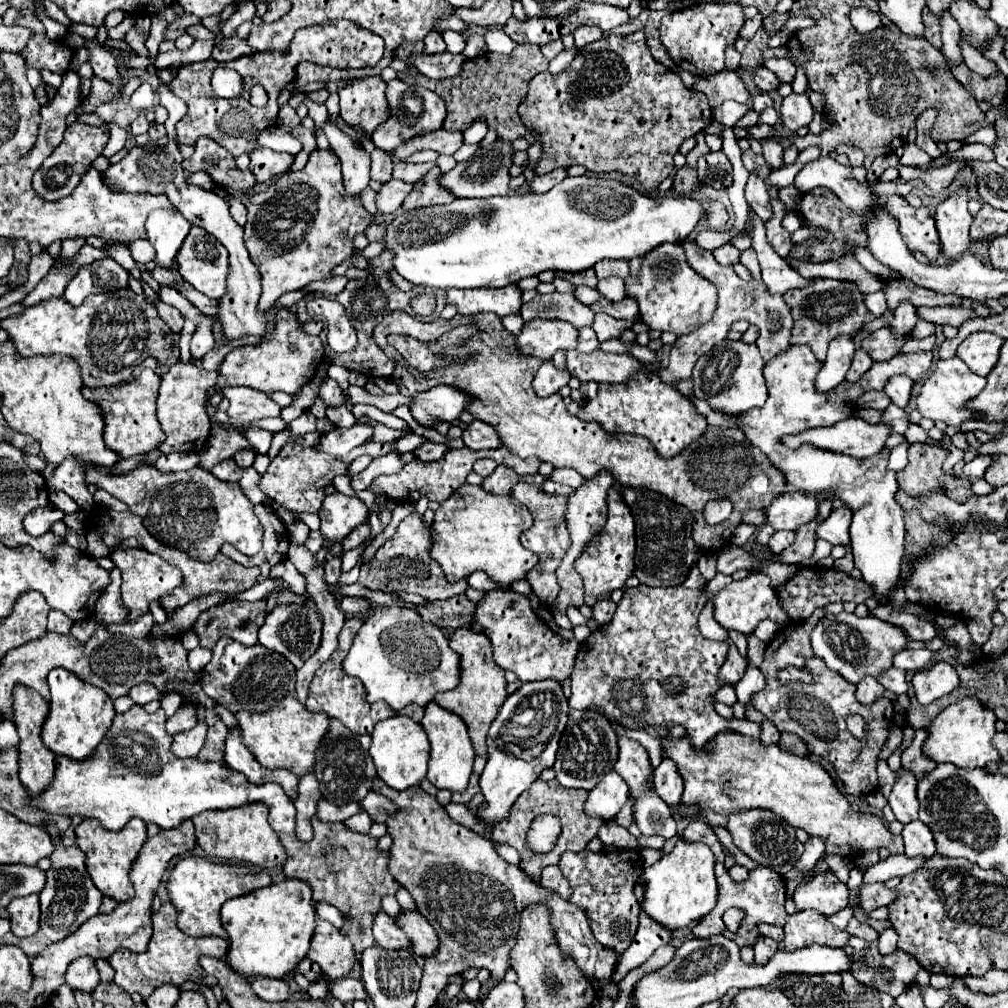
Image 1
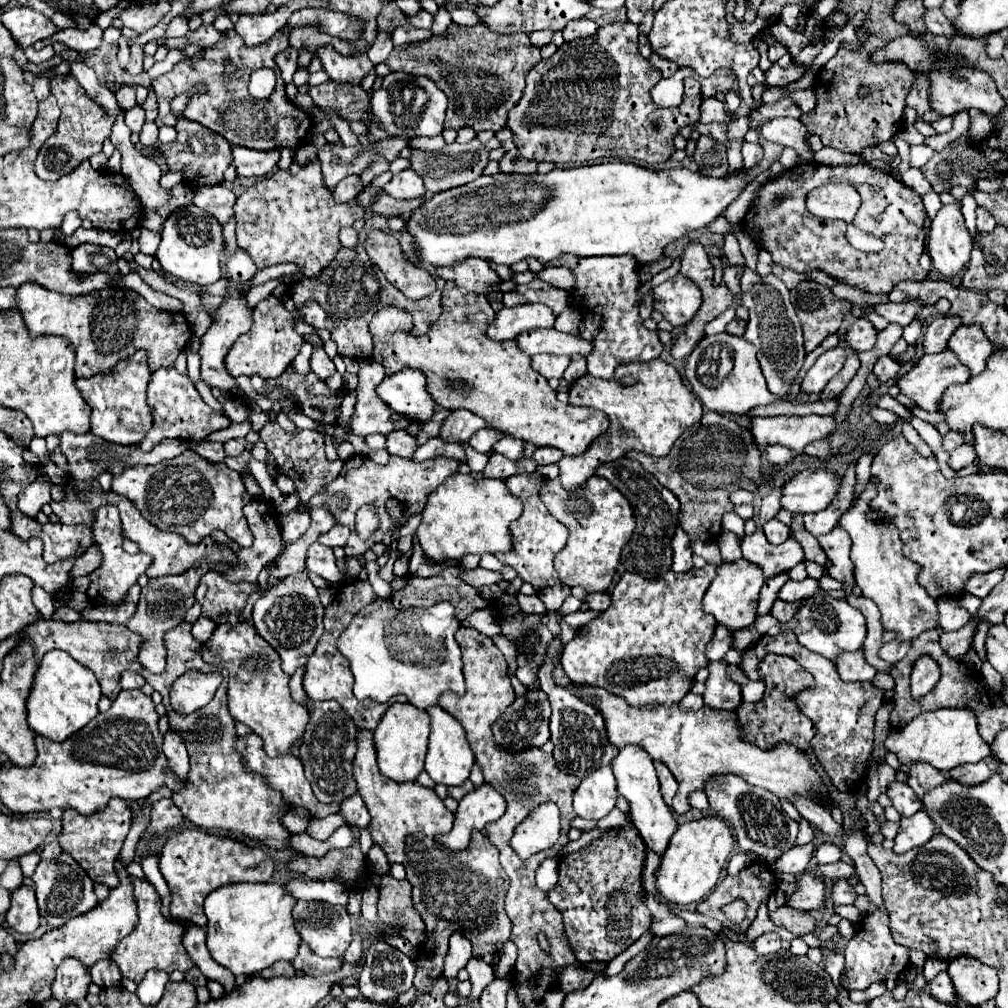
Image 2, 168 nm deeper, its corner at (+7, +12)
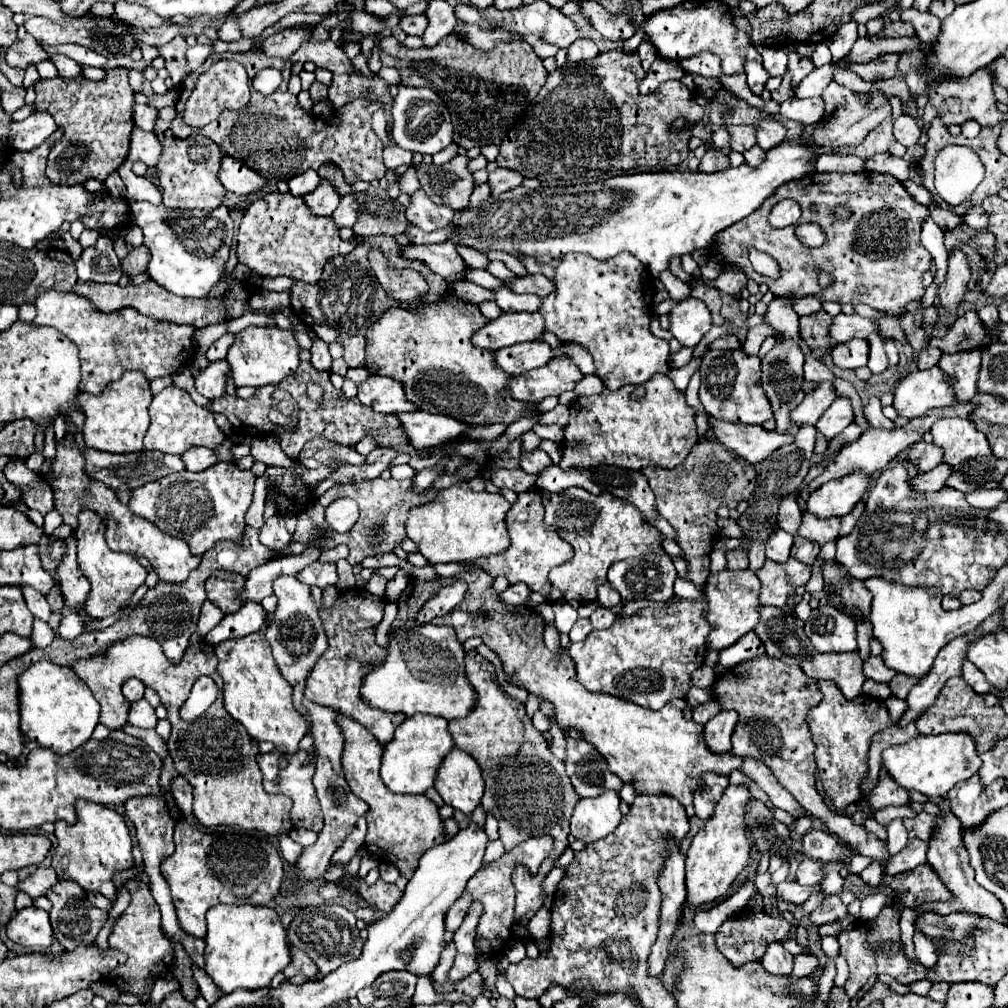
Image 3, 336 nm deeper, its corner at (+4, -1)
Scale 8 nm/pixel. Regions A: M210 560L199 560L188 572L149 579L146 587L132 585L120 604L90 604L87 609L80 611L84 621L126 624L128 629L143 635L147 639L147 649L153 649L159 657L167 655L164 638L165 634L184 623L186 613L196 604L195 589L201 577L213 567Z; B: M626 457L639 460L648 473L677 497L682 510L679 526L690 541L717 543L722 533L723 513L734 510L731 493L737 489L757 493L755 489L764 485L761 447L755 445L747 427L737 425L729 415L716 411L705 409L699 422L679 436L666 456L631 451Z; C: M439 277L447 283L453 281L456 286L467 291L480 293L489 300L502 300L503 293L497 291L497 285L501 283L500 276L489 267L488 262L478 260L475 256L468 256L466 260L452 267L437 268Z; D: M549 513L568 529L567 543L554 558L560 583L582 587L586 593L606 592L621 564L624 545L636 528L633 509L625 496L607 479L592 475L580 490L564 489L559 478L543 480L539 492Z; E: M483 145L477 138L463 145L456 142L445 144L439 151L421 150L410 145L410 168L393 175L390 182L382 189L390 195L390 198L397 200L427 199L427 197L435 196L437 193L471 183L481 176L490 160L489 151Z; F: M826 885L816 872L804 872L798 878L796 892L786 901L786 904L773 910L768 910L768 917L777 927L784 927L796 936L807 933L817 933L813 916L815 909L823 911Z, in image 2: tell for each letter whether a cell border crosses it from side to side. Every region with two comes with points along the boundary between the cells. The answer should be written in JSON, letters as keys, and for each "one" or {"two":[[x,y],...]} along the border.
{"A":{"two":[[142,587],[139,591],[139,598],[134,613],[126,623]]},"B":"one","C":"one","D":"one","E":{"two":[[409,168],[423,182],[428,196]]},"F":{"two":[[785,904],[800,909],[814,913]]}}

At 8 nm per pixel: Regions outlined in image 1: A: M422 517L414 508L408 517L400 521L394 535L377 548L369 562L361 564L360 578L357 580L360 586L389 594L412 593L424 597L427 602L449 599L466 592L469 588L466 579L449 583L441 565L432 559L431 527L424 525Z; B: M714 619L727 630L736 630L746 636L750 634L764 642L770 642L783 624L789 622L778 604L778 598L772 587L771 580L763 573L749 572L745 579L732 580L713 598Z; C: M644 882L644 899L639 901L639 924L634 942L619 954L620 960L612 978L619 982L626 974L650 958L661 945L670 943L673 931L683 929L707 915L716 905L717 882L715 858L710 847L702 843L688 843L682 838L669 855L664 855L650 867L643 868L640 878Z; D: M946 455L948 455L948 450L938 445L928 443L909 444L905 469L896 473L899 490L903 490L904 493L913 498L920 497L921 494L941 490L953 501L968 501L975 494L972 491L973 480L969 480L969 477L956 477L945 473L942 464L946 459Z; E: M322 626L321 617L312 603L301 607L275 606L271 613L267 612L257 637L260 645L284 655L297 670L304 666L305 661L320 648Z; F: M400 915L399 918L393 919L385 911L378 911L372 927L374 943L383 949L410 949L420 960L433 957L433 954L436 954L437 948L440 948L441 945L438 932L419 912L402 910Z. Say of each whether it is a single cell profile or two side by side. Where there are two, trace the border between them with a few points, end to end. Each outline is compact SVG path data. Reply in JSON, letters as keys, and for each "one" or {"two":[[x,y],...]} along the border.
{"A":"one","B":{"two":[[780,626],[771,619],[765,619],[751,631],[752,633]]},"C":{"two":[[641,912],[644,912],[660,925],[672,931]]},"D":"one","E":"one","F":{"two":[[395,919],[395,922],[408,938],[410,948]]}}

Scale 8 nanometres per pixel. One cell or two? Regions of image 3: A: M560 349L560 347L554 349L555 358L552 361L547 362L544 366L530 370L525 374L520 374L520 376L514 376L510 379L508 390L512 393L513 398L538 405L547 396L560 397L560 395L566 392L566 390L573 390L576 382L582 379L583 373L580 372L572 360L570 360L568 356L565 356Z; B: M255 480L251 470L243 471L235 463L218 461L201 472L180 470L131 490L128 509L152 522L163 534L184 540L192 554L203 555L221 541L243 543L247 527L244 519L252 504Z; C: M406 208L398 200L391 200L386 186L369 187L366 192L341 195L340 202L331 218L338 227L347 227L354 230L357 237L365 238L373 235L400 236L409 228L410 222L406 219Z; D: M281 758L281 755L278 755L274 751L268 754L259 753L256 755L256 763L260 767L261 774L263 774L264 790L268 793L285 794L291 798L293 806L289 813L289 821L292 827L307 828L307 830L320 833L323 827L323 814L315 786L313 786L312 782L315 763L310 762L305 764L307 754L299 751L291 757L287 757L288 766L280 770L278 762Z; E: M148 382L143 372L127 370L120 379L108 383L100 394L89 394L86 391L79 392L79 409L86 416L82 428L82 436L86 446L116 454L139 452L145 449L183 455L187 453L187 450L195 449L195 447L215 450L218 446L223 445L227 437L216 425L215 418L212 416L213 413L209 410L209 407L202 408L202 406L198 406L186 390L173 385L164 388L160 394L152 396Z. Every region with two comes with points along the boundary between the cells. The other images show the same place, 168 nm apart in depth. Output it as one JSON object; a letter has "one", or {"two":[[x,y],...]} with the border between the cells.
{"A":"one","B":"one","C":{"two":[[357,194],[358,213],[352,227]]},"D":"one","E":{"two":[[153,396],[148,406],[150,423],[142,439],[143,448]]}}

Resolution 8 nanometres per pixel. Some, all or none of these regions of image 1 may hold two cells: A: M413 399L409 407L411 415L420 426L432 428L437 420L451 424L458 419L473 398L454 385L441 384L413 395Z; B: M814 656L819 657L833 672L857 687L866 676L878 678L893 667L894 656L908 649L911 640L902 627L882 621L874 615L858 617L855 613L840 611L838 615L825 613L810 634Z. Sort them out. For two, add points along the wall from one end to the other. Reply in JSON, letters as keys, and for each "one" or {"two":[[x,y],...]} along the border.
{"A":"one","B":"one"}

